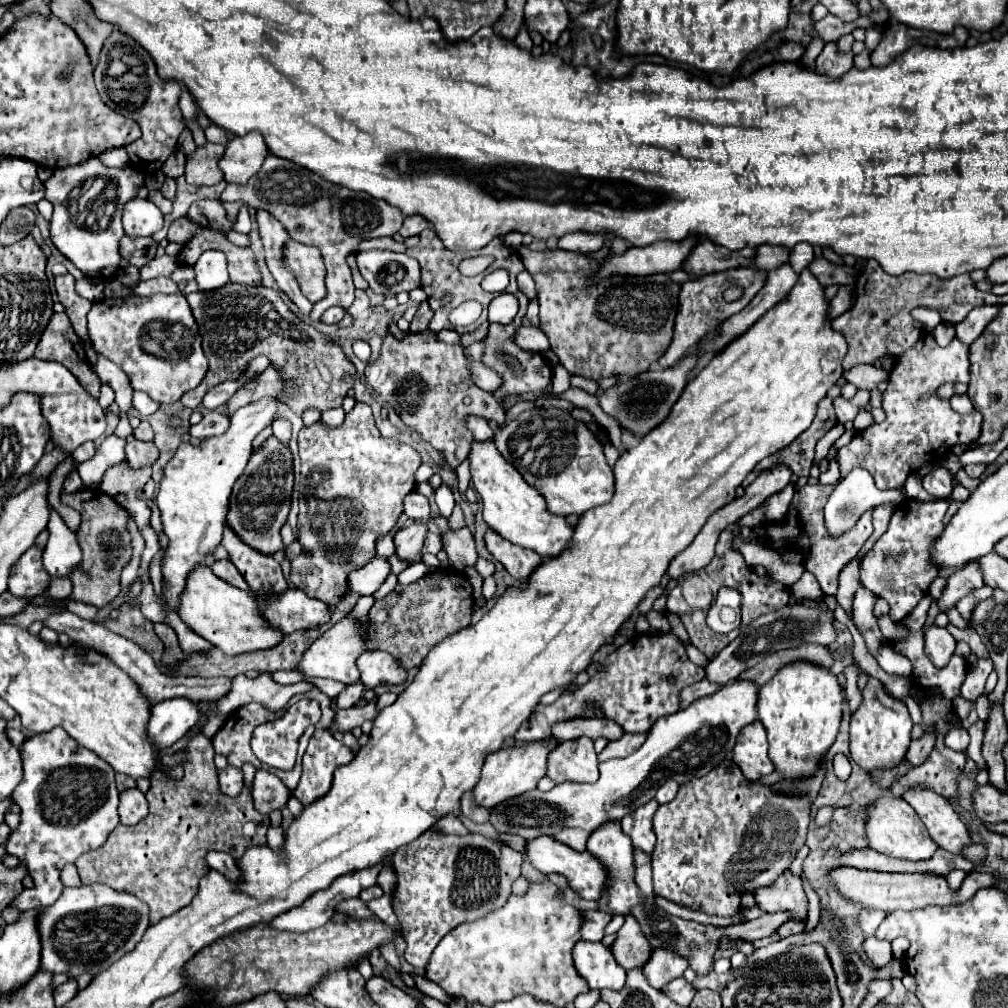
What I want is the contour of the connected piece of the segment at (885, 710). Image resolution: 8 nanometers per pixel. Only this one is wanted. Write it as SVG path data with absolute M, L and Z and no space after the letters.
M870 678L860 692L862 704L850 720L850 758L868 772L874 768L892 768L904 758L910 746L912 718L908 708L902 700L892 698L876 678Z

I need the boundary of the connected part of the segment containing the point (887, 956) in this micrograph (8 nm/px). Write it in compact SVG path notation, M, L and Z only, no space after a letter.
M866 938L864 940L864 952L870 958L870 962L874 964L874 968L882 968L888 962L892 962L892 950L890 950L890 942L888 940L876 940L876 938Z

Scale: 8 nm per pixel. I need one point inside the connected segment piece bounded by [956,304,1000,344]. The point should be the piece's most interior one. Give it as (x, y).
(971, 327)

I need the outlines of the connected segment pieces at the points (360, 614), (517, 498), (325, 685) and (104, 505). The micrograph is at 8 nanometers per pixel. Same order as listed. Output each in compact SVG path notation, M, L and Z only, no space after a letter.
M360 596L360 600L354 604L354 608L346 616L364 622L366 620L366 614L368 614L368 610L370 610L372 604L374 604L374 598L372 596Z
M474 440L468 460L470 460L472 484L482 498L484 520L492 530L496 530L502 538L514 544L522 544L524 548L534 550L542 558L558 556L566 548L568 540L572 538L572 526L566 522L566 518L546 512L546 502L542 494L538 494L520 476L520 472L500 456L492 440L484 442Z
M308 680L308 682L312 682L314 686L318 686L324 694L328 694L330 698L338 698L338 692L342 692L342 688L346 688L344 684L340 684L340 682L334 682L334 680Z
M90 490L90 514L88 514L88 496L84 492L76 494L62 494L62 504L74 508L80 512L82 522L76 530L78 544L82 548L82 562L80 572L76 574L76 584L72 588L72 594L66 600L76 600L84 604L92 604L98 608L108 606L120 592L120 572L122 566L130 560L132 546L130 546L130 534L126 532L126 510L114 502L112 496Z

